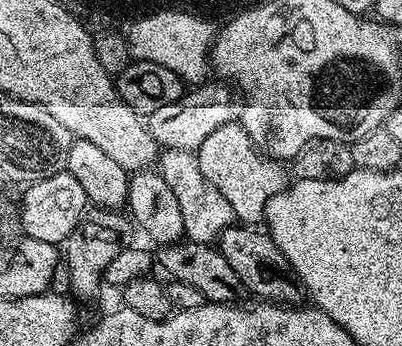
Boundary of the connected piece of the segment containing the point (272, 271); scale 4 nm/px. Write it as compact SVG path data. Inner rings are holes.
M236 224L223 231L217 239L217 249L225 256L229 268L237 272L244 291L256 294L256 299L271 304L299 304L305 298L303 283L291 271L291 265L277 248L270 234L247 224Z

